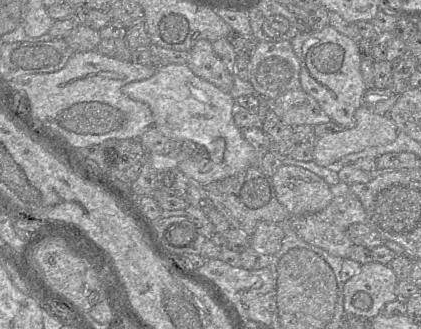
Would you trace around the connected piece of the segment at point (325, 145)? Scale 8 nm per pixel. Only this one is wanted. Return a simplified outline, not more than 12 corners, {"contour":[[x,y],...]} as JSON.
{"contour":[[361,106],[355,126],[317,138],[313,161],[393,142],[394,121]]}

